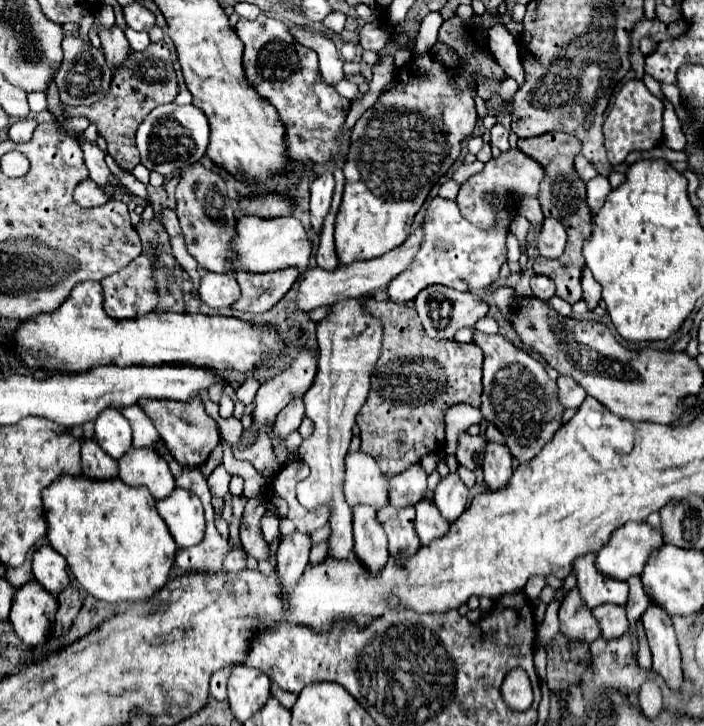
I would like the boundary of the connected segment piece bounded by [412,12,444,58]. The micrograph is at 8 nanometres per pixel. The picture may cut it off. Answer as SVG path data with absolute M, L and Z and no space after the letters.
M430 12L422 24L420 24L420 32L416 36L416 44L412 48L412 58L420 58L424 54L430 52L430 48L436 44L438 40L438 30L444 22L444 16L442 12Z

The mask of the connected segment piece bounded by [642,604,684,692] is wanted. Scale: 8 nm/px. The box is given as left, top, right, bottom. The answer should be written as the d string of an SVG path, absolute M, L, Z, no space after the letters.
M650 604L648 610L642 614L642 622L652 650L652 670L656 670L666 686L670 686L674 692L680 690L680 686L684 684L682 656L668 612L656 604Z

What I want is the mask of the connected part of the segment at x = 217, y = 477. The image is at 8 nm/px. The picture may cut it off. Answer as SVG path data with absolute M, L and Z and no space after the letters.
M220 464L212 470L212 474L208 476L208 488L212 492L212 496L224 496L228 492L228 484L230 484L230 474L226 472L226 468Z

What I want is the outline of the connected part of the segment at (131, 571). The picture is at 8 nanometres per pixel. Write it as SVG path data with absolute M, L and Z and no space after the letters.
M94 438L82 440L82 474L60 474L42 492L50 546L66 558L80 586L96 600L148 600L156 590L166 586L178 548L168 526L156 512L154 496L148 488L132 488L116 478L116 460Z

